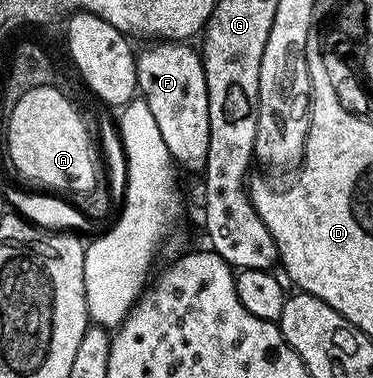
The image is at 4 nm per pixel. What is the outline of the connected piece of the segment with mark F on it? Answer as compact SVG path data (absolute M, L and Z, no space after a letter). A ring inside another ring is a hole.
M160 41L147 43L142 50L138 50L135 59L135 79L137 82L138 92L141 94L141 99L149 107L149 111L153 111L153 119L157 123L157 131L161 131L161 139L165 139L165 147L169 147L171 152L171 160L176 166L184 165L187 169L202 170L207 164L207 156L209 155L209 91L205 83L205 71L203 70L203 59L198 48L190 49L190 44L182 41Z

